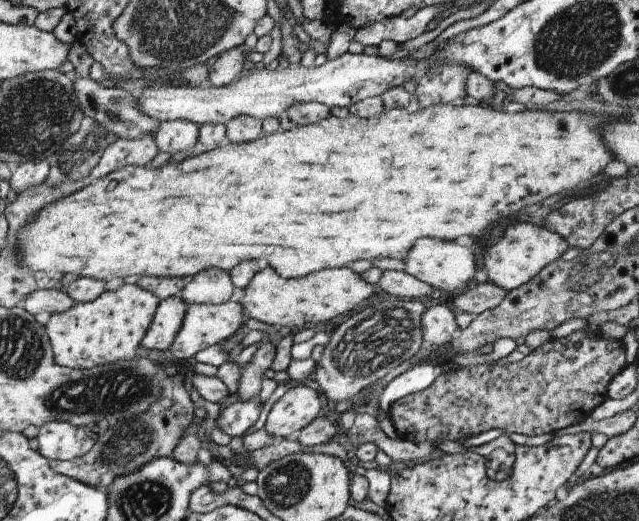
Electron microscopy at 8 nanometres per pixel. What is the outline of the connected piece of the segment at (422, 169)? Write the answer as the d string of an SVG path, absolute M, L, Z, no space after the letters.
M462 103L436 104L432 107L420 108L416 112L409 112L405 108L394 108L369 118L359 118L350 114L342 119L329 115L315 124L299 125L293 130L277 130L251 142L239 144L229 142L211 152L206 150L199 156L194 155L195 158L184 159L183 162L168 162L161 168L127 165L103 178L91 181L77 192L46 204L31 215L31 218L28 218L16 234L18 264L32 271L59 273L63 276L75 274L79 277L91 277L109 282L113 278L119 278L119 276L125 278L133 274L179 277L188 280L206 268L217 267L229 272L240 262L261 260L261 258L265 258L268 265L276 270L279 276L286 279L301 278L323 269L347 267L349 262L355 262L359 258L363 260L363 258L389 256L389 258L403 260L409 248L415 244L415 240L423 239L423 236L441 238L446 241L454 241L458 236L477 238L482 236L486 230L487 222L491 224L503 214L509 216L529 204L541 202L553 194L563 194L567 190L578 190L571 195L575 196L598 187L591 185L582 190L577 188L579 184L589 182L594 176L601 174L601 170L615 159L612 153L605 148L602 136L602 128L614 121L623 121L623 119L615 119L607 114L595 116L593 113L580 112L529 112L529 109L527 112L511 113L510 109L500 111L493 107Z

